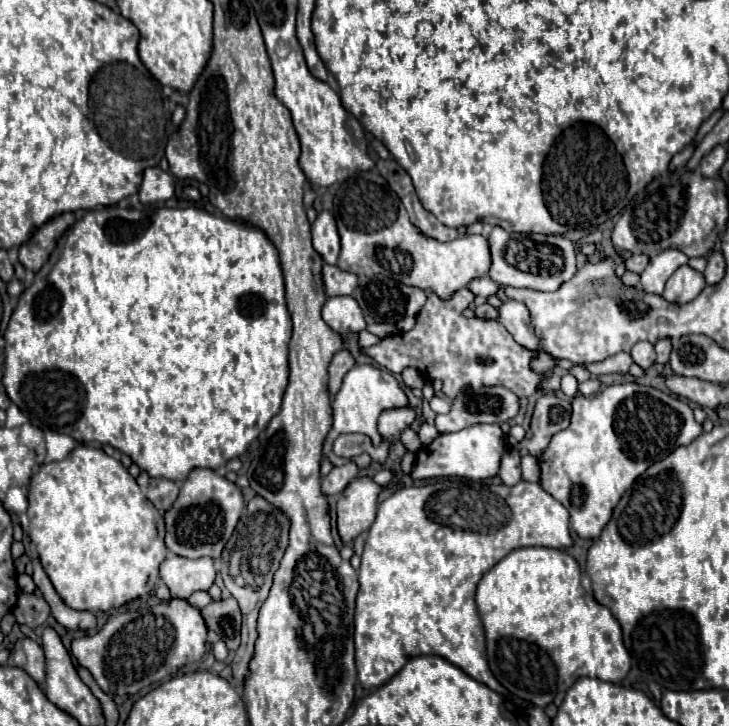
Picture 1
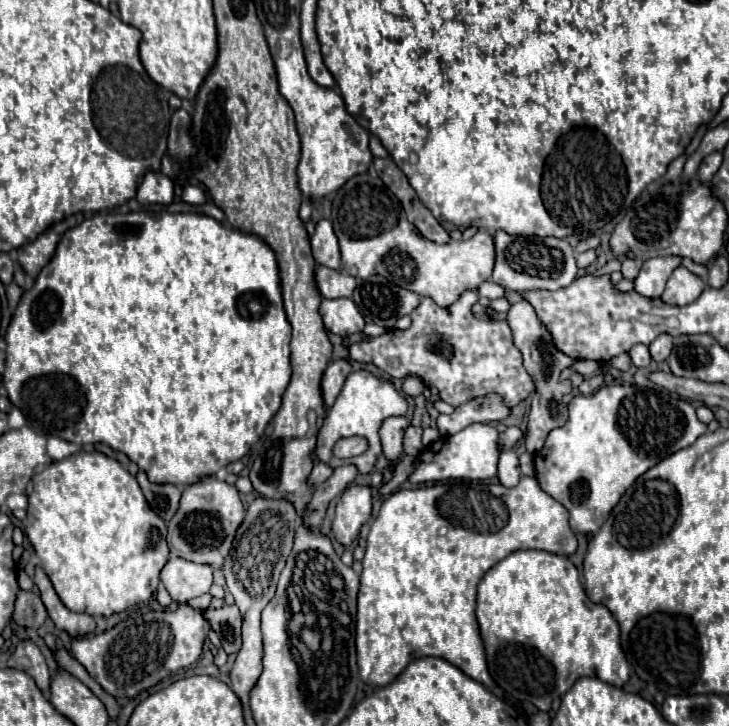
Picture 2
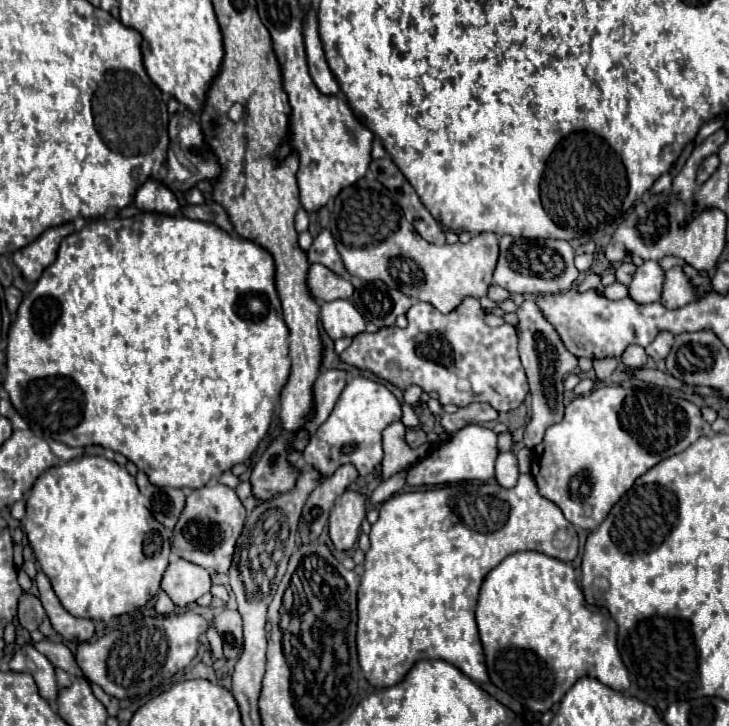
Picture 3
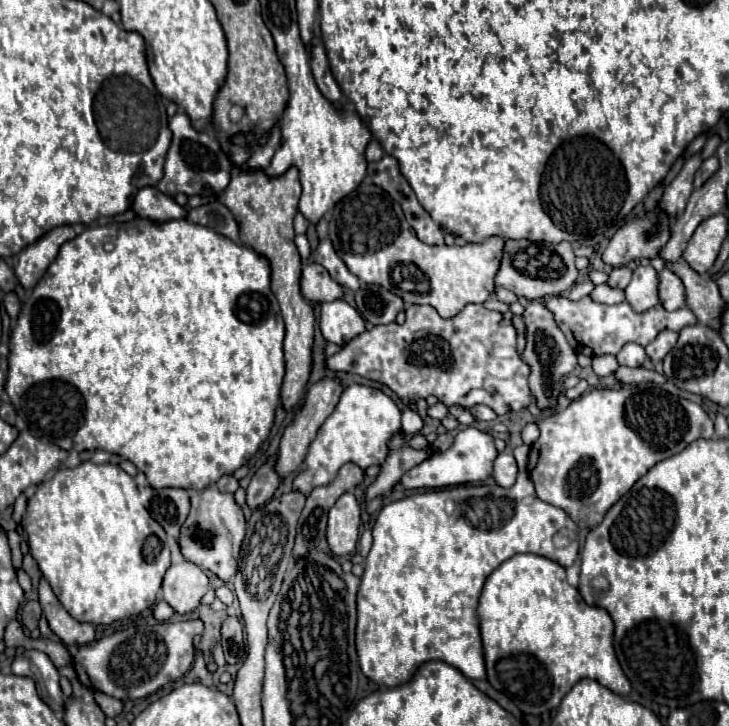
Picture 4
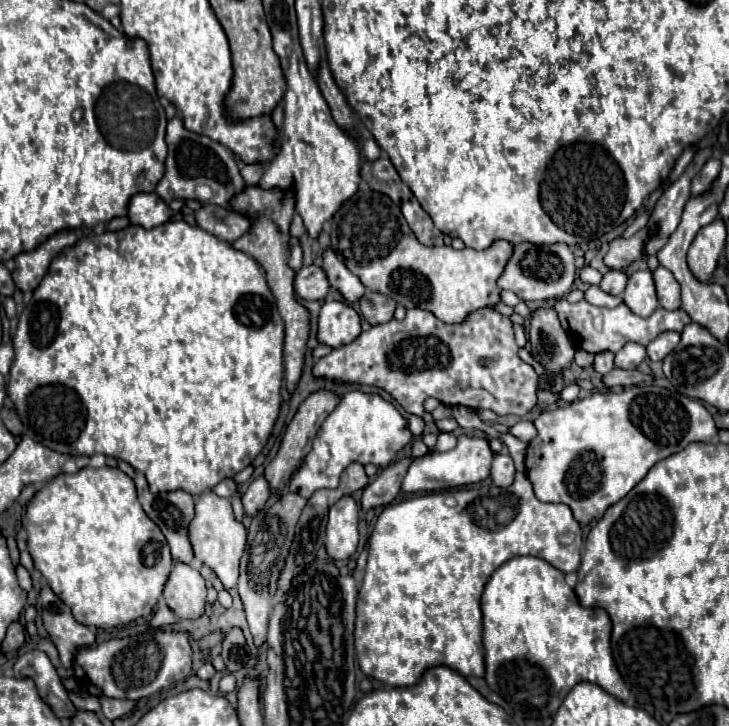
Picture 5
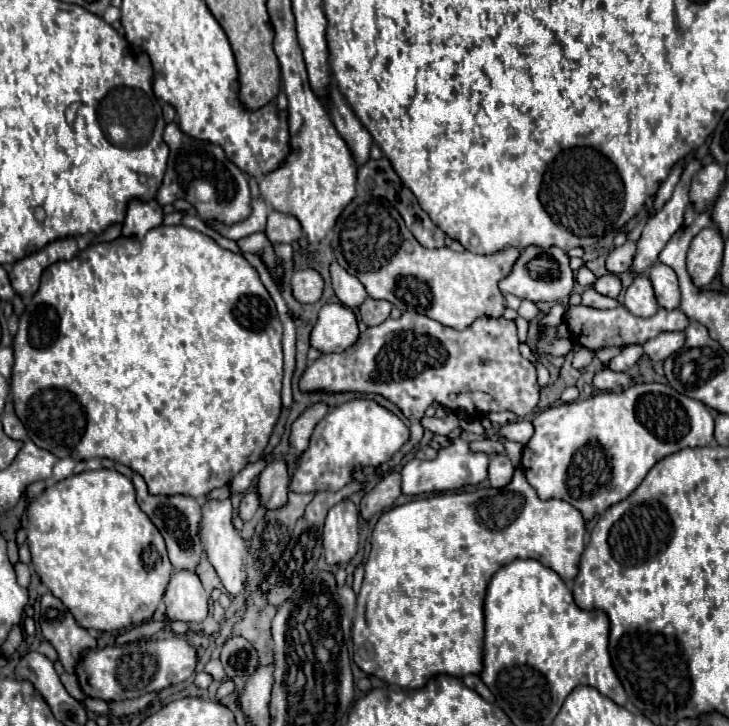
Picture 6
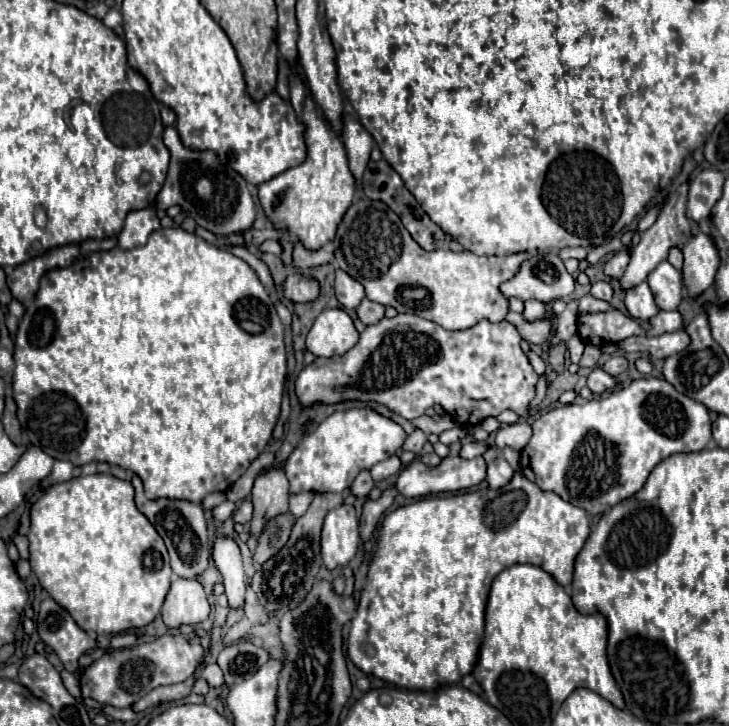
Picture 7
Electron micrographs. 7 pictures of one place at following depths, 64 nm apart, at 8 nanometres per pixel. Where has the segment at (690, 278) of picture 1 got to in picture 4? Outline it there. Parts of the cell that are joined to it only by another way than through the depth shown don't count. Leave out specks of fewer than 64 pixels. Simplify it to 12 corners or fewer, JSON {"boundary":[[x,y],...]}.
{"boundary":[[658,272],[660,302],[666,310],[686,306],[680,278]]}

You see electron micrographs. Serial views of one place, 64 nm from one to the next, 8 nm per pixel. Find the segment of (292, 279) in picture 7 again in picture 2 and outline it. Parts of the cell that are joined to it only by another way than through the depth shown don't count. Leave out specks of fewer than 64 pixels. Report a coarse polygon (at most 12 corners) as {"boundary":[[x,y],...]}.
{"boundary":[[318,266],[316,288],[322,298],[350,298],[356,280]]}

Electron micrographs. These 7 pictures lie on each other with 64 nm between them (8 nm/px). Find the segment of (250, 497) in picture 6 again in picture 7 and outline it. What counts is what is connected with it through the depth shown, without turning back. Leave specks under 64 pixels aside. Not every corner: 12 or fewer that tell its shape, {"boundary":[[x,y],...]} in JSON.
{"boundary":[[244,500],[234,522],[246,524],[252,518],[252,502]]}

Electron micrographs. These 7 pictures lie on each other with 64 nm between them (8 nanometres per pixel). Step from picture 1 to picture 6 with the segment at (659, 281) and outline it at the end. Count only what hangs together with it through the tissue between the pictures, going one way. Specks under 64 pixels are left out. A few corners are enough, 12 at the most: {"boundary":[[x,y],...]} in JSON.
{"boundary":[[636,276],[624,296],[634,316],[658,312],[648,276]]}

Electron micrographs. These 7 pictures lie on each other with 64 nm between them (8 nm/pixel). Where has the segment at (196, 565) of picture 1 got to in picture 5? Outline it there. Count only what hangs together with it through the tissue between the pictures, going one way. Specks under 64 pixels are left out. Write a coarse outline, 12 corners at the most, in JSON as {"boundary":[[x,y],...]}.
{"boundary":[[176,564],[164,602],[178,618],[200,618],[206,586],[200,572]]}

